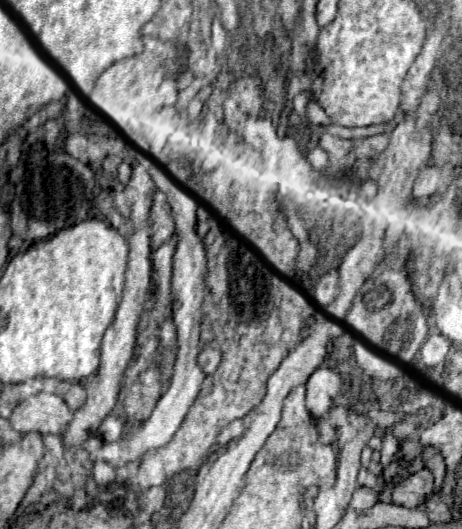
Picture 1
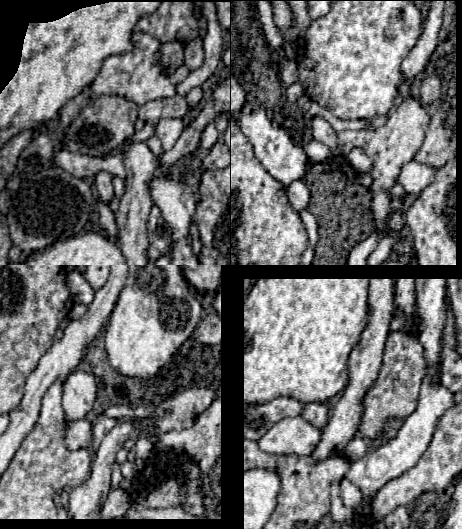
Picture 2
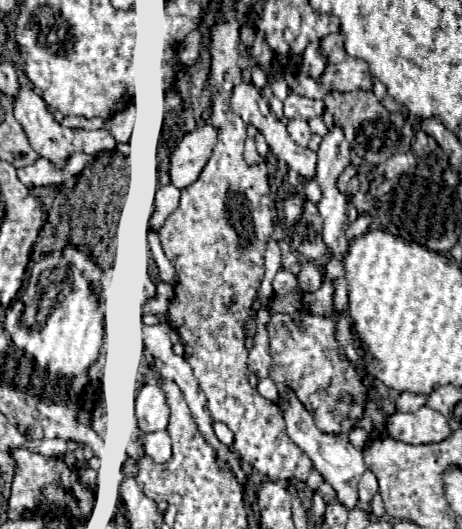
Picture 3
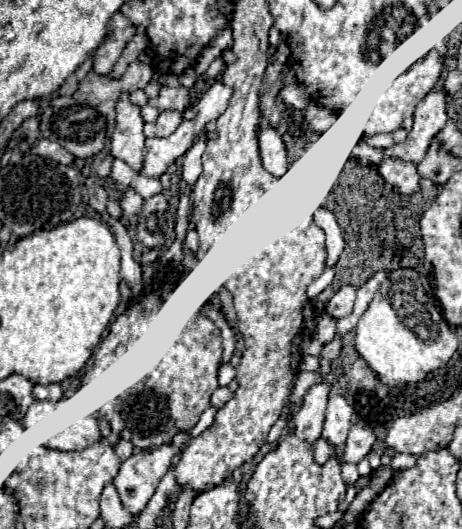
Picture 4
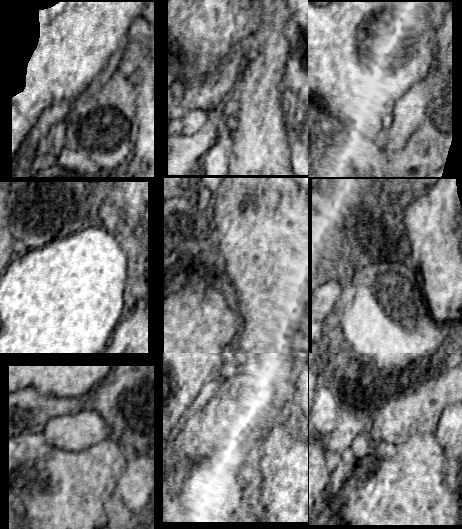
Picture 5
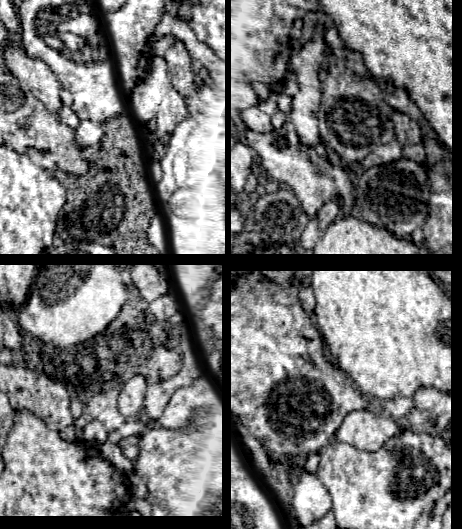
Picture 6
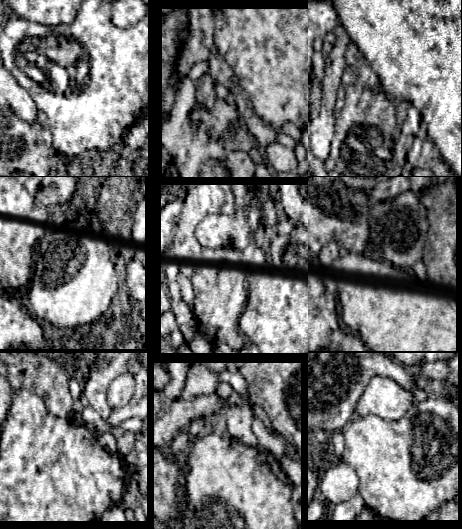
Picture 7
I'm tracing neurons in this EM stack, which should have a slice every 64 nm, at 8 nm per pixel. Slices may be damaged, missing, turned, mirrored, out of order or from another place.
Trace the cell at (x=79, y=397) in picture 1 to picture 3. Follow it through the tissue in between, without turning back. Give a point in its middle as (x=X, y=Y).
(x=407, y=402)

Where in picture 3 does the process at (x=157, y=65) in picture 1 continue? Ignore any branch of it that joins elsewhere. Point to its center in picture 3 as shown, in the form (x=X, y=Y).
(x=342, y=73)

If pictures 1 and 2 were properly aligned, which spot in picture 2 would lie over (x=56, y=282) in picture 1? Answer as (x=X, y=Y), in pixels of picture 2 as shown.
(x=300, y=304)

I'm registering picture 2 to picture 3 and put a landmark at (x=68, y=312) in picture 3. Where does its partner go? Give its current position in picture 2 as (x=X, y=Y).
(x=137, y=305)

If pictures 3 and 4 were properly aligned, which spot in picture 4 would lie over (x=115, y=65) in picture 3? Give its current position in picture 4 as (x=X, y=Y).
(x=331, y=64)

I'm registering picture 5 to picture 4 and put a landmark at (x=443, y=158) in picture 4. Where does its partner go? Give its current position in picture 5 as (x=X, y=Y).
(x=421, y=157)

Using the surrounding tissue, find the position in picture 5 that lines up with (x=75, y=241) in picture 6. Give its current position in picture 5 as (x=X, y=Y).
(x=390, y=260)

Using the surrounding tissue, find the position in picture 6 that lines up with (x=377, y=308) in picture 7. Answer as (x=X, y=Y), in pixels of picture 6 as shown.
(x=356, y=339)

